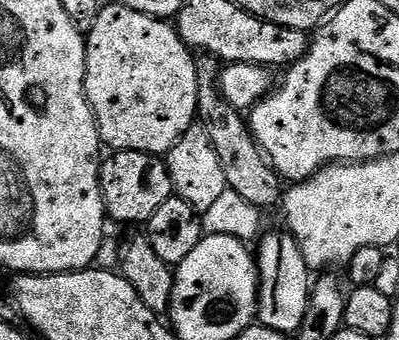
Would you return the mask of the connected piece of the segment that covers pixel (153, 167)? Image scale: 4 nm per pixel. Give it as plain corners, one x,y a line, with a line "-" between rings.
118,150
102,161
101,191
105,201
105,213
112,221
114,218
117,222
141,224
149,223
151,216
159,212
159,204
175,194
168,165
160,157
134,150

